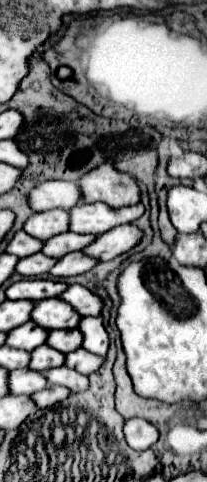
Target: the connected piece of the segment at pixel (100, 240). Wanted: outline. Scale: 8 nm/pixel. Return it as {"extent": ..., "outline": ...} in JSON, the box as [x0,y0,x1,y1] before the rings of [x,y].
{"extent":[83,224,143,260],"outline":[[[123,224],[117,226],[101,236],[97,236],[97,240],[87,246],[87,250],[83,250],[85,254],[91,254],[93,258],[99,260],[113,260],[125,252],[129,252],[133,246],[137,246],[143,238],[143,230],[133,226],[133,224]]]}

